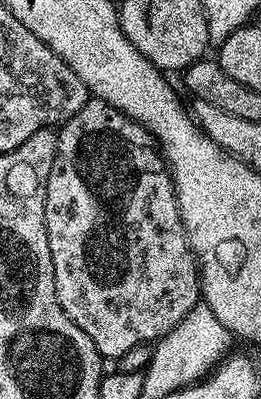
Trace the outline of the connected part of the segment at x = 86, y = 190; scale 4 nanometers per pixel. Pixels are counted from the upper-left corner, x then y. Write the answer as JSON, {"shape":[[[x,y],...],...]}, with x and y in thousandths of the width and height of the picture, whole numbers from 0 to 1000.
{"shape":[[[364,243],[295,268],[272,288],[226,311],[215,328],[215,381],[184,421],[176,446],[161,459],[169,474],[169,561],[176,594],[192,614],[192,644],[207,664],[207,704],[215,707],[215,742],[238,774],[360,855],[387,892],[402,902],[456,902],[460,892],[513,875],[536,862],[594,862],[667,815],[682,815],[728,784],[728,774],[759,767],[774,749],[766,694],[751,642],[739,639],[720,596],[697,564],[690,526],[674,511],[674,464],[659,439],[644,431],[644,411],[628,406],[625,386],[605,376],[602,351],[536,308],[456,278],[406,253]]]}

